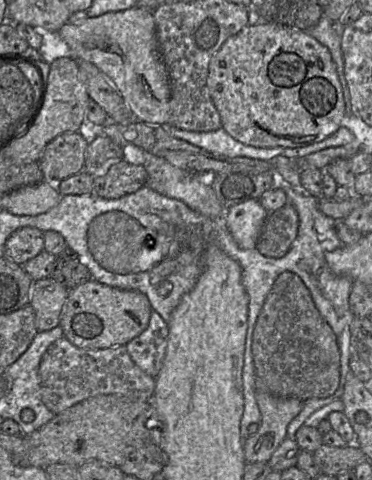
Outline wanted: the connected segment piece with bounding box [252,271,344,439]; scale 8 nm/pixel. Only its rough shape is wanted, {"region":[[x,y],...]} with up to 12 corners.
{"region":[[293,272],[253,330],[256,376],[304,402],[287,437],[341,399],[337,337]]}

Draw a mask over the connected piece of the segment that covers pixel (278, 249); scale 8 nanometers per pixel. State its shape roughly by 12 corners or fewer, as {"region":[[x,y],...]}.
{"region":[[288,202],[269,212],[255,249],[281,258],[298,234],[299,216]]}

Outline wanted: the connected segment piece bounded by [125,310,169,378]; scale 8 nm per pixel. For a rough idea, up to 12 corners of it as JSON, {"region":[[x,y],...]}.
{"region":[[153,310],[146,330],[125,346],[155,378],[163,365],[168,323]]}

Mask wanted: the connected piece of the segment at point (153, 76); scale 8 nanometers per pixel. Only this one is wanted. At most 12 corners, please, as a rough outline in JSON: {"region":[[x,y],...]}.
{"region":[[153,10],[65,23],[138,121],[169,125],[170,85]]}

